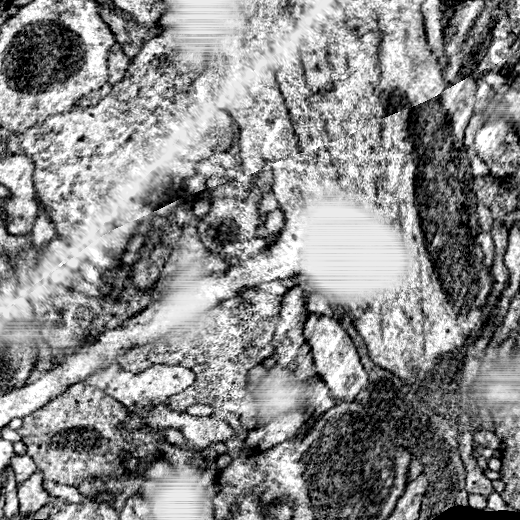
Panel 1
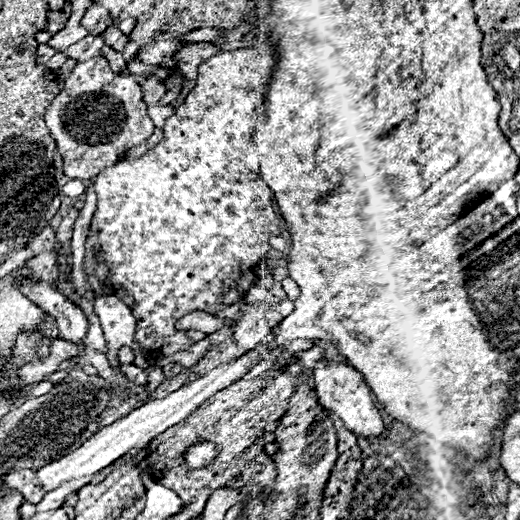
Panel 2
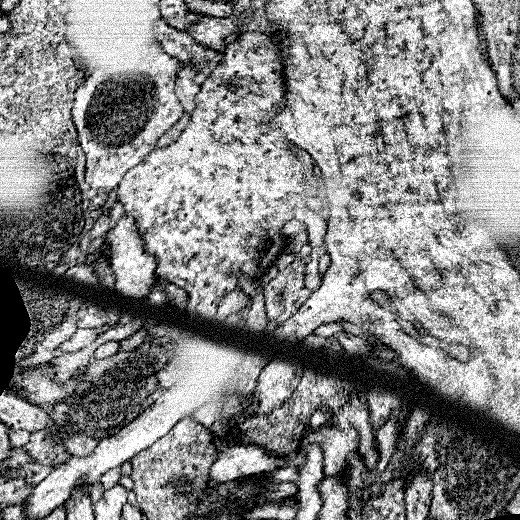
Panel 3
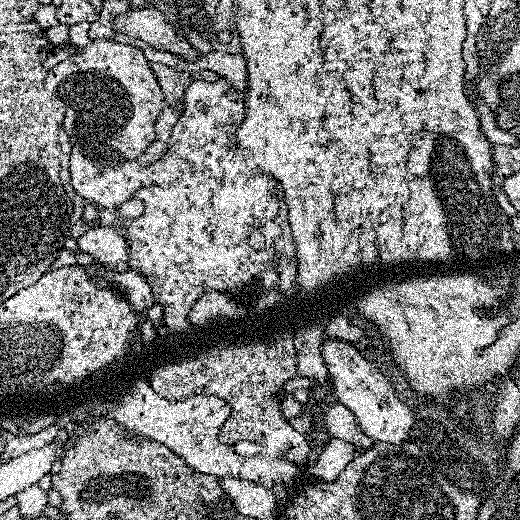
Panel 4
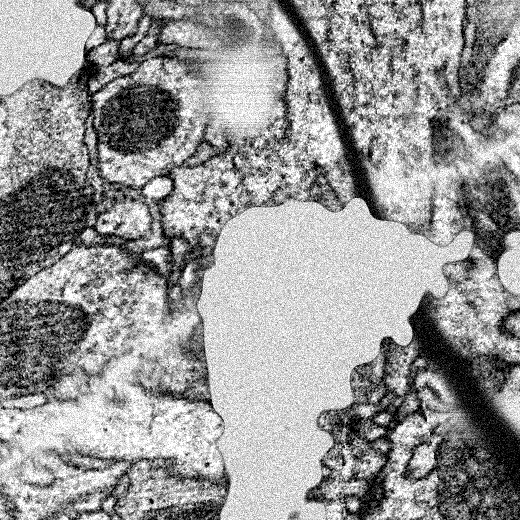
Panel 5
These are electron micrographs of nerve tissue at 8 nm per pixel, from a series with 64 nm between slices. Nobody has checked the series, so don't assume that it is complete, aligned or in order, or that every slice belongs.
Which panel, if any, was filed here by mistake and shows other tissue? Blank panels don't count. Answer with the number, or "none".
none

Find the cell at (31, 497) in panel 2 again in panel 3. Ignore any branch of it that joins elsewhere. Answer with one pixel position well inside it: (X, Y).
(76, 446)

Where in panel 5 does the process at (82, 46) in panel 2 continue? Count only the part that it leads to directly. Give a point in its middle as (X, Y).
(125, 14)

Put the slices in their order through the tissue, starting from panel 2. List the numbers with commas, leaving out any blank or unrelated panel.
2, 3, 1, 4, 5

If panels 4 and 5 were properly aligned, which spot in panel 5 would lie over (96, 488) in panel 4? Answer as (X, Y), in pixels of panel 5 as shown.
(166, 514)

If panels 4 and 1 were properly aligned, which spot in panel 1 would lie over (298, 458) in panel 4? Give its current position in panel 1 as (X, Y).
(251, 422)

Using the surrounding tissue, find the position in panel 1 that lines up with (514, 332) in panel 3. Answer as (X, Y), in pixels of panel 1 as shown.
(419, 314)

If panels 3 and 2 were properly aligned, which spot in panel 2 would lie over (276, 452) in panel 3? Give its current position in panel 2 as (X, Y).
(188, 502)

